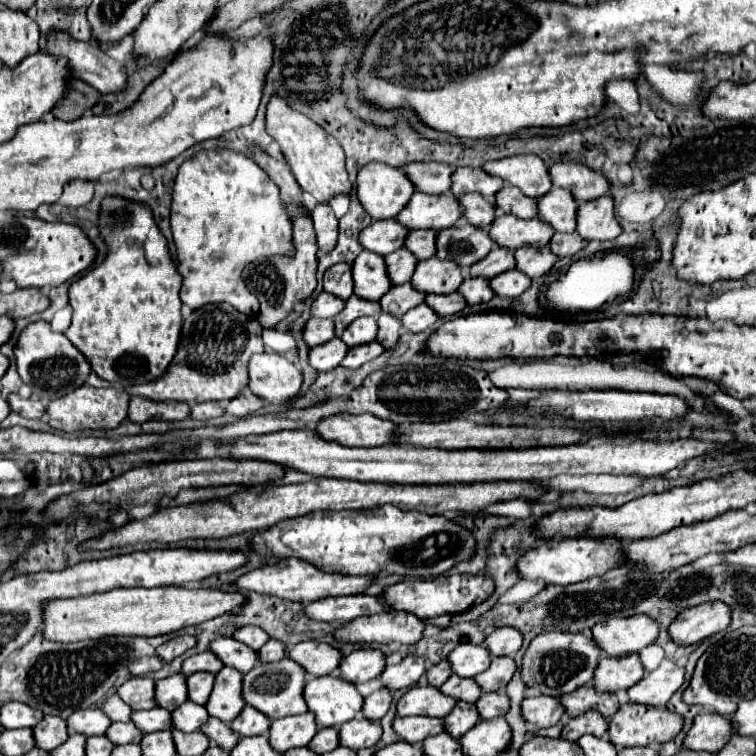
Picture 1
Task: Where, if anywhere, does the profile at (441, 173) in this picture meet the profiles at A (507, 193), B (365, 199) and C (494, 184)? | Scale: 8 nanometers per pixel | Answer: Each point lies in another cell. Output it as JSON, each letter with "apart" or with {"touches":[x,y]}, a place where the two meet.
{"A":"apart","B":{"touches":[408,179]},"C":{"touches":[451,181]}}

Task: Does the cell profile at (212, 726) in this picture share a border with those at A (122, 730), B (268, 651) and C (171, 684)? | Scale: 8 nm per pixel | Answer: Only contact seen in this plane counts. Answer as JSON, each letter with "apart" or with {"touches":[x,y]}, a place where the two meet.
{"A":"apart","B":"apart","C":"apart"}

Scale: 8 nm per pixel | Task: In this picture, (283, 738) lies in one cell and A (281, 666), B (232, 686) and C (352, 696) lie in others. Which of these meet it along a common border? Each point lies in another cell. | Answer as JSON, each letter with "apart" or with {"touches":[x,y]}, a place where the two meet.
{"A":{"touches":[289,715]},"B":"apart","C":{"touches":[314,719]}}

